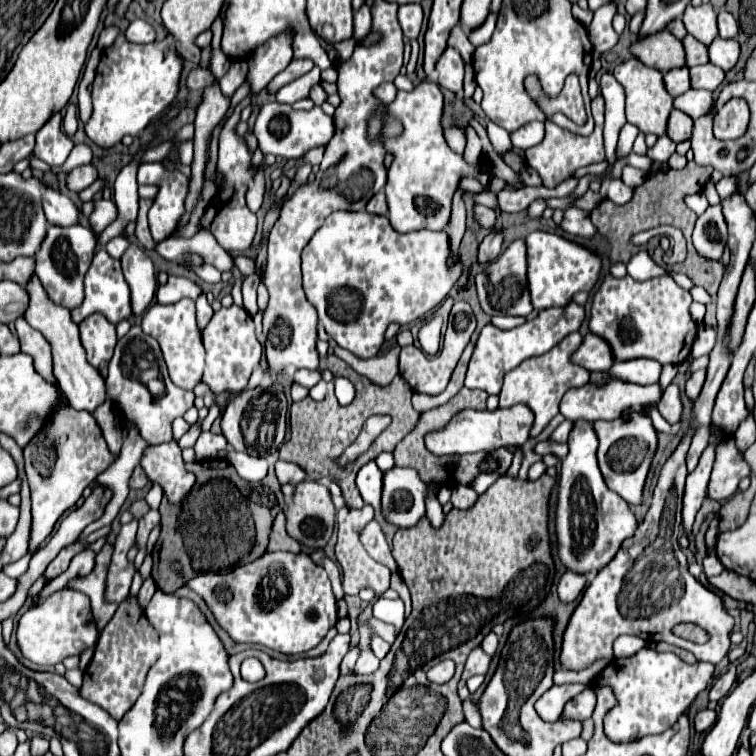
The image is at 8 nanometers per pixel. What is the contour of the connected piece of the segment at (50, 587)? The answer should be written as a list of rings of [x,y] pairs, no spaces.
[[[85,549],[85,551],[77,553],[77,555],[71,559],[69,569],[67,569],[63,575],[59,575],[57,579],[49,581],[49,583],[43,587],[41,595],[39,595],[37,599],[33,599],[33,605],[37,605],[41,599],[45,599],[45,595],[53,593],[55,589],[63,589],[71,579],[77,579],[77,577],[85,577],[85,575],[89,575],[89,573],[93,571],[93,567],[95,567],[95,555],[97,555],[97,553],[93,553],[91,549]]]

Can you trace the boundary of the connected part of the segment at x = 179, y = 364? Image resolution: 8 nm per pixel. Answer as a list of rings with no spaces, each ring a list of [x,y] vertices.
[[[187,299],[175,305],[153,303],[141,317],[141,328],[144,333],[157,339],[171,381],[181,389],[193,389],[199,383],[199,377],[203,375],[203,343],[195,321],[195,303]]]

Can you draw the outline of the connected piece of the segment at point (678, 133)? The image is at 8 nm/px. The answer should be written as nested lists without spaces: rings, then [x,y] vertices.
[[[673,109],[667,121],[667,137],[671,137],[675,143],[681,143],[691,137],[691,125],[693,125],[691,117]]]

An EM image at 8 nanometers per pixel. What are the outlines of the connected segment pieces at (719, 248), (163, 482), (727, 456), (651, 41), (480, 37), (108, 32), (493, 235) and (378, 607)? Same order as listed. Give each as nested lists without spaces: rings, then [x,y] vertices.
[[[719,205],[707,207],[707,211],[697,219],[693,231],[693,245],[699,251],[699,255],[721,259],[725,243],[727,243],[727,225],[723,221],[723,213]]]
[[[175,441],[151,445],[139,463],[151,483],[159,483],[171,503],[179,503],[193,485],[193,473],[185,469],[181,449]]]
[[[723,441],[717,447],[717,457],[713,463],[707,497],[713,501],[727,501],[735,495],[737,485],[743,477],[749,475],[749,465],[743,459],[743,453],[735,449],[735,441]]]
[[[665,29],[647,37],[639,37],[635,43],[631,43],[629,51],[643,65],[661,73],[673,67],[683,67],[683,45]]]
[[[490,13],[488,18],[485,20],[485,23],[481,25],[481,27],[478,27],[477,29],[474,29],[471,31],[468,35],[468,38],[470,42],[475,46],[482,45],[489,41],[491,38],[493,31],[496,26],[498,13]]]
[[[116,26],[105,27],[100,33],[97,47],[100,50],[104,50],[111,46],[120,33],[120,29]]]
[[[491,231],[483,243],[479,245],[479,255],[477,255],[477,263],[479,265],[487,265],[491,261],[495,261],[501,253],[501,243],[503,243],[503,235],[499,231]]]
[[[377,599],[373,606],[373,616],[375,619],[387,621],[391,625],[395,625],[397,633],[400,632],[405,617],[403,617],[403,601],[401,599]]]

